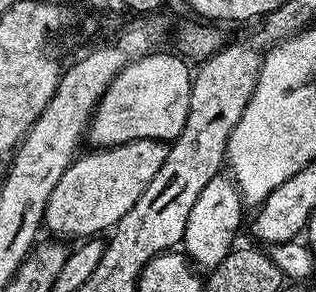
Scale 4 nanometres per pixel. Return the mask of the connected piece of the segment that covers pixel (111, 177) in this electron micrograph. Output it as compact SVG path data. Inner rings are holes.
M145 138L125 142L119 146L94 148L89 151L91 154L83 153L75 157L70 167L64 172L64 176L60 176L60 184L52 188L52 196L46 205L45 229L47 231L50 229L54 233L51 235L62 240L71 240L70 238L85 240L91 236L101 235L103 233L101 230L109 231L122 219L124 212L128 212L128 208L132 208L132 204L140 200L144 188L152 184L152 176L160 172L160 164L164 164L167 149L167 143Z

